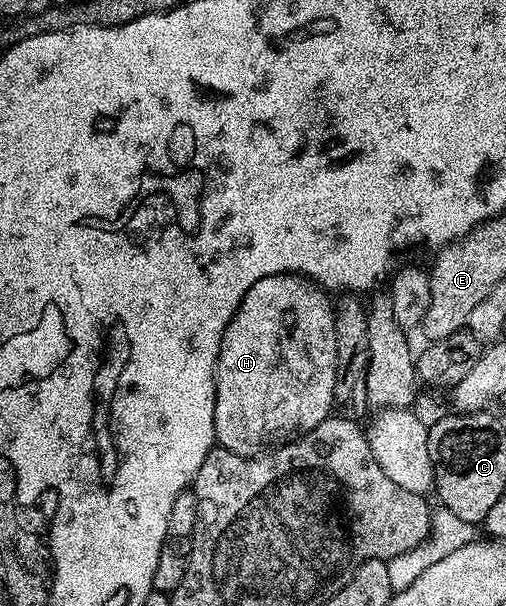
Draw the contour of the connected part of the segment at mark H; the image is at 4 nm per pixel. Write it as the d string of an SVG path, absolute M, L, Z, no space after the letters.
M276 274L259 280L247 292L247 296L239 304L231 324L223 332L221 351L217 357L217 387L215 388L215 442L222 450L230 450L244 458L257 456L262 453L261 446L276 448L284 446L286 442L292 442L294 438L315 428L324 418L330 417L329 410L335 403L337 392L337 365L335 364L335 306L330 295L322 290L316 282L300 274Z

